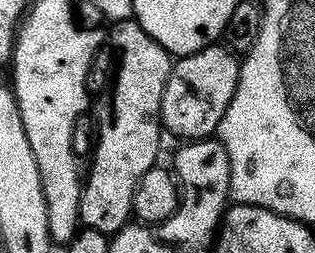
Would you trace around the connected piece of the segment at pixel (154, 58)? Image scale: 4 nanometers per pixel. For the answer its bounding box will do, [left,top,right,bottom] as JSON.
[79,18,173,237]

